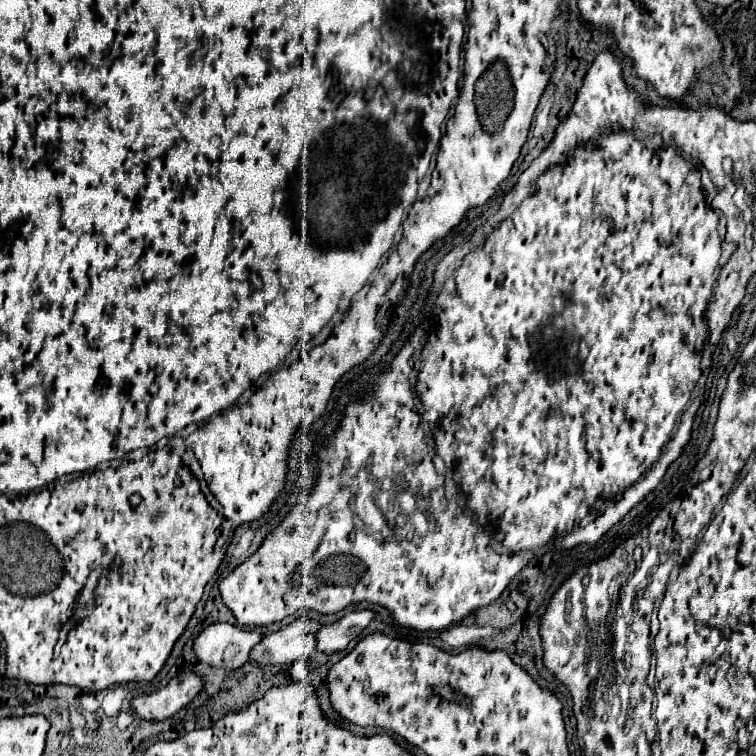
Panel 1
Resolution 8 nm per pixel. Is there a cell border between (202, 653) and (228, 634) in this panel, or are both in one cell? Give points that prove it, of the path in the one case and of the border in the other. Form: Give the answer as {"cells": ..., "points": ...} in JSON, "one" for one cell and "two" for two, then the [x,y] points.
{"cells":"one","points":[[215,642]]}

